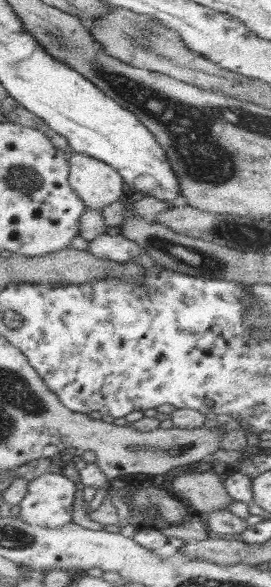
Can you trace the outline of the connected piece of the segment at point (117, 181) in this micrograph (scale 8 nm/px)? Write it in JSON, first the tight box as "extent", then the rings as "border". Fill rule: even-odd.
{"extent":[68,151,125,208],"border":[[[75,151],[68,153],[68,183],[87,208],[104,208],[119,200],[125,187],[122,176],[107,163]]]}

